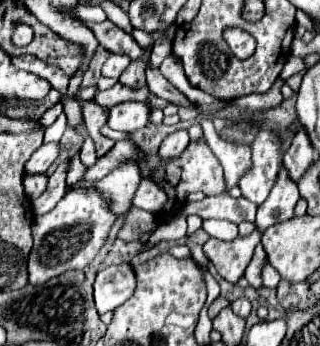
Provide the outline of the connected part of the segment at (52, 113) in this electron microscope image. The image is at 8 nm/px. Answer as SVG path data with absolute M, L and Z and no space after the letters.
M58 102L54 107L48 109L46 113L41 117L40 122L43 127L46 129L50 127L57 117L62 113L63 105L61 102Z

